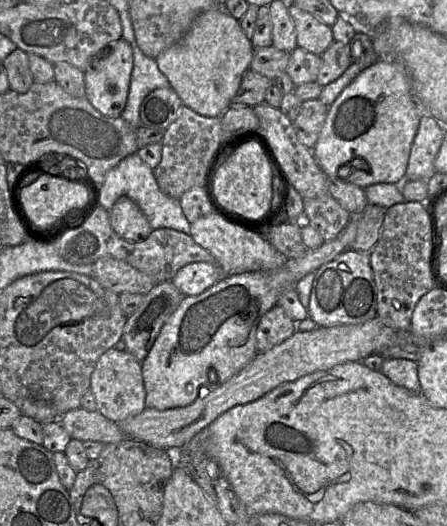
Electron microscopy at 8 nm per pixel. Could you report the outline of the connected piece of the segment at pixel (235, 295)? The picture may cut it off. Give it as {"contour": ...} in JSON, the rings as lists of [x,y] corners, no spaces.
{"contour":[[[352,217],[335,240],[324,242],[317,249],[308,249],[301,257],[289,258],[277,269],[227,276],[197,296],[185,296],[176,311],[163,325],[147,357],[141,362],[146,408],[165,411],[186,407],[205,392],[219,388],[239,373],[258,353],[256,331],[262,316],[277,304],[286,290],[295,288],[298,281],[305,275],[316,271],[342,252],[351,249],[356,230],[357,219]]]}

